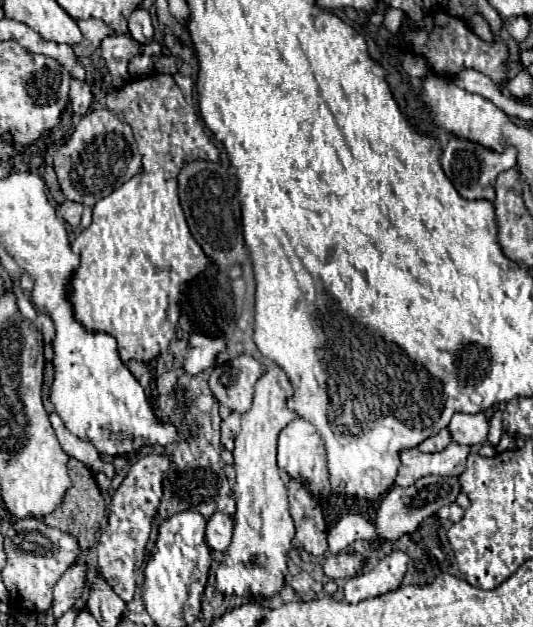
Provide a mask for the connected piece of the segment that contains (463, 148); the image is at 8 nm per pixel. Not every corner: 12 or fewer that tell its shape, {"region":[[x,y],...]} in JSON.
{"region":[[452,137],[440,165],[464,199],[492,201],[494,181],[516,167],[504,153]]}

